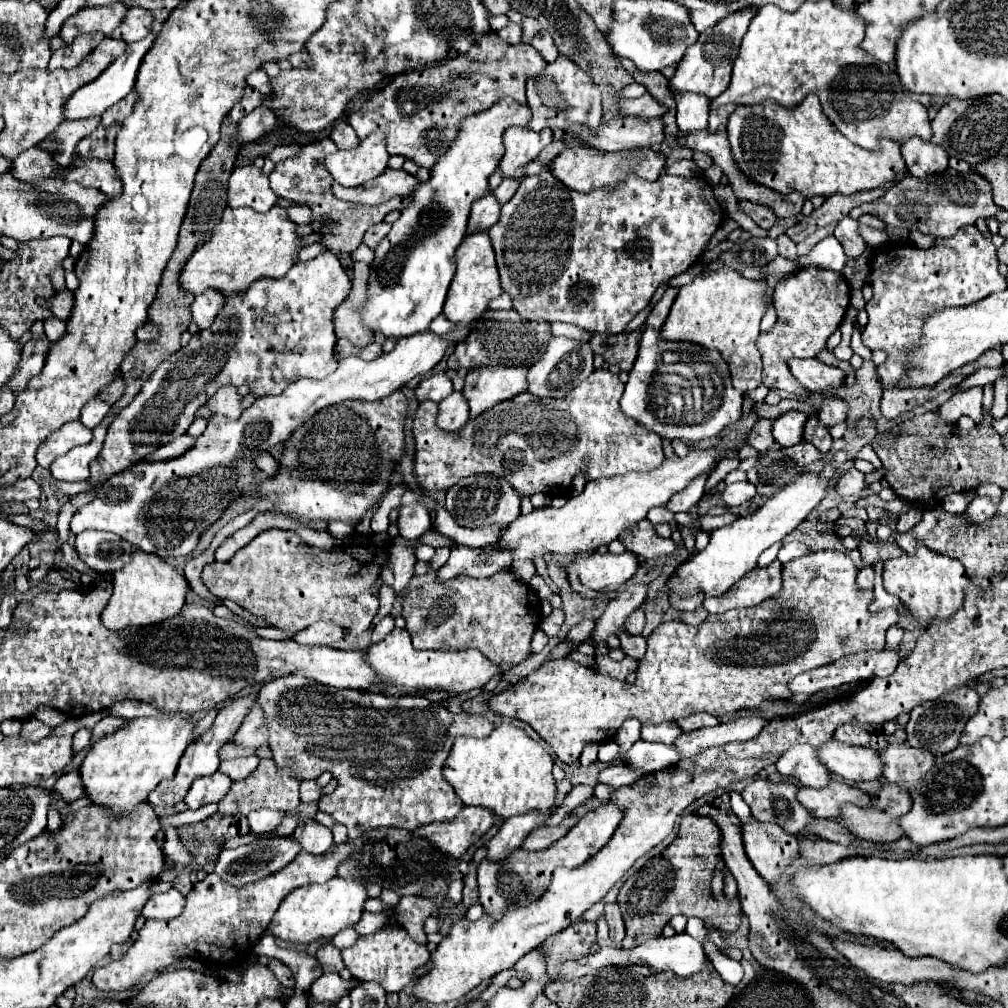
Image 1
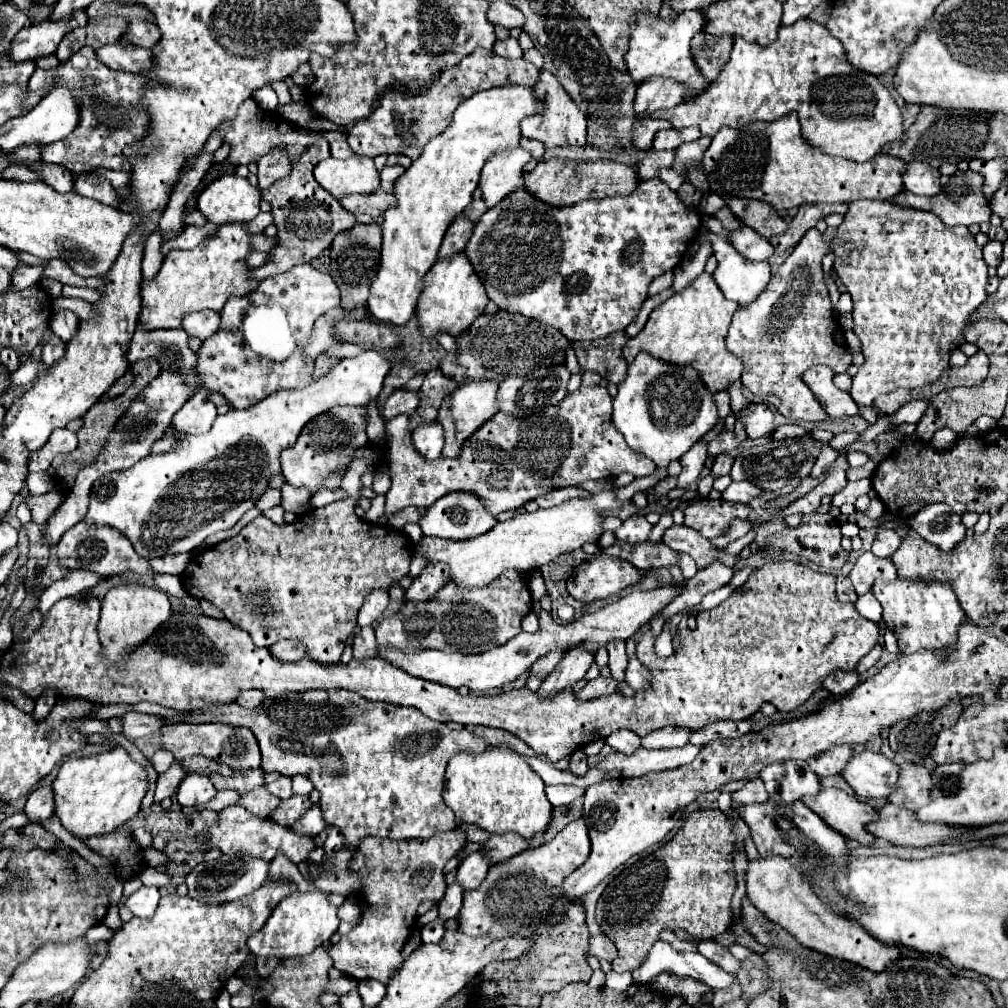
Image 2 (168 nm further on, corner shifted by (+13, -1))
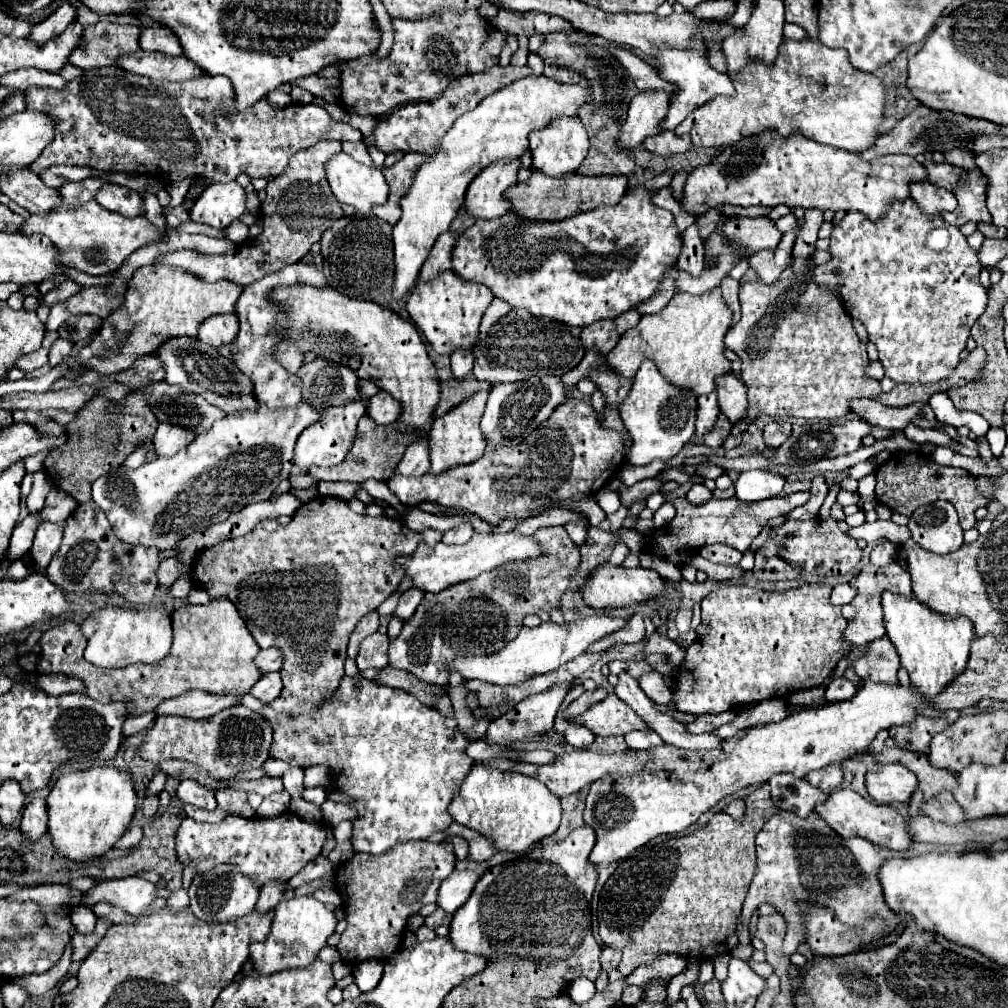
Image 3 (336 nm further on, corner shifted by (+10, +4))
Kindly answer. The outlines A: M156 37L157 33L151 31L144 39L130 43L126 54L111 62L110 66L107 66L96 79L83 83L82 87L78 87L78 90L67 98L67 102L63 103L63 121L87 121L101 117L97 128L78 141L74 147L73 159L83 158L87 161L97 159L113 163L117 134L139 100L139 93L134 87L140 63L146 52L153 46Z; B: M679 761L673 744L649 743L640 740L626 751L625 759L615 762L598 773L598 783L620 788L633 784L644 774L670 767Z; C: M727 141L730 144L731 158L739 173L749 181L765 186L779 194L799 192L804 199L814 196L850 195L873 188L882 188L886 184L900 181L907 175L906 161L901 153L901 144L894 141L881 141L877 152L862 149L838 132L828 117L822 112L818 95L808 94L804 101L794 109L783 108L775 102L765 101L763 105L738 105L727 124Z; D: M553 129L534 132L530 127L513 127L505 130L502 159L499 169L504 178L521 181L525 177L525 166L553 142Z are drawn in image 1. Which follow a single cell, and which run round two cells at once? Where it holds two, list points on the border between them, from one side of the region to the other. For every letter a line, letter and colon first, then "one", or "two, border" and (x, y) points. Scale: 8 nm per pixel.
A: two, border (133, 90), (116, 103), (113, 103), (101, 117)
B: two, border (620, 761), (631, 767), (642, 775)
C: one
D: one

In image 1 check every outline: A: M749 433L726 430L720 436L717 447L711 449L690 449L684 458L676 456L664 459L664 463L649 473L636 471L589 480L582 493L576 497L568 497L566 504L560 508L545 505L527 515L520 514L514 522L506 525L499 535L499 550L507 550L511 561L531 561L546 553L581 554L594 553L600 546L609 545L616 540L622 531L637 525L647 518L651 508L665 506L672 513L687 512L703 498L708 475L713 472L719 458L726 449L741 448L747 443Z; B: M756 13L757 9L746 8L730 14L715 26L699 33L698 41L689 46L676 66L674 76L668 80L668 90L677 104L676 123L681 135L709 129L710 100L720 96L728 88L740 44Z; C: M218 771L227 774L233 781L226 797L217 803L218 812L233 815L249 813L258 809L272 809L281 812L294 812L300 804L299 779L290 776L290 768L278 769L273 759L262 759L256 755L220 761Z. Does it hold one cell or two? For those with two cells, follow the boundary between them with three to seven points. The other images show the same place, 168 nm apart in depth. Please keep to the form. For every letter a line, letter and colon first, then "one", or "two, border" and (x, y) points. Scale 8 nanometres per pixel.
A: two, border (708, 474), (706, 472), (700, 473), (688, 485), (680, 489), (665, 505)
B: two, border (674, 97), (679, 93), (694, 92), (701, 94), (709, 100)
C: two, border (260, 758), (256, 768), (247, 777), (233, 781)

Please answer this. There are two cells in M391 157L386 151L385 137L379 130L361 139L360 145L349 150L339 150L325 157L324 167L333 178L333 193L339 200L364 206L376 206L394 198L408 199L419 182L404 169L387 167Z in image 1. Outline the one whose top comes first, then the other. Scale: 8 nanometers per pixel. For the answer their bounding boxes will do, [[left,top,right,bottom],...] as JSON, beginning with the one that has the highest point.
[[324,130,390,188],[333,167,419,206]]

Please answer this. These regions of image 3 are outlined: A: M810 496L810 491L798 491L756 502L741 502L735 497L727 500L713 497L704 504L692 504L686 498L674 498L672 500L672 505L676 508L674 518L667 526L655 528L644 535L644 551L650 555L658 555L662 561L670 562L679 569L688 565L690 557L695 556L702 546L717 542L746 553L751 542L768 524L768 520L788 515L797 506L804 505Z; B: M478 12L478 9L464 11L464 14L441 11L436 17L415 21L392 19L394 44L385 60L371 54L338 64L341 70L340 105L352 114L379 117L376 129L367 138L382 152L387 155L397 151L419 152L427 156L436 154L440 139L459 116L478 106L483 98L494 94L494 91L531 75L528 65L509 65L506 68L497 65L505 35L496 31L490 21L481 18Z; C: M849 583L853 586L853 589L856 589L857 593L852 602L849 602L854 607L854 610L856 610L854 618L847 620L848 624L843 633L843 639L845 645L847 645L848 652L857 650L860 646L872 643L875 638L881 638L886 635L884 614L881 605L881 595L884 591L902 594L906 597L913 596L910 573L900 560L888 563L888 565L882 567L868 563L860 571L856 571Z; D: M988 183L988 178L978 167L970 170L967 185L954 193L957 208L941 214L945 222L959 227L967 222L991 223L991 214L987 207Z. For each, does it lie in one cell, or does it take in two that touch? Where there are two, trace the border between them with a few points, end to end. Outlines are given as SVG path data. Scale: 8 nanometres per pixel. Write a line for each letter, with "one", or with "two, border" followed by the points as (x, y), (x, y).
A: one
B: two, border (496, 65), (477, 73), (460, 75), (433, 99), (405, 103), (379, 117)
C: one
D: one

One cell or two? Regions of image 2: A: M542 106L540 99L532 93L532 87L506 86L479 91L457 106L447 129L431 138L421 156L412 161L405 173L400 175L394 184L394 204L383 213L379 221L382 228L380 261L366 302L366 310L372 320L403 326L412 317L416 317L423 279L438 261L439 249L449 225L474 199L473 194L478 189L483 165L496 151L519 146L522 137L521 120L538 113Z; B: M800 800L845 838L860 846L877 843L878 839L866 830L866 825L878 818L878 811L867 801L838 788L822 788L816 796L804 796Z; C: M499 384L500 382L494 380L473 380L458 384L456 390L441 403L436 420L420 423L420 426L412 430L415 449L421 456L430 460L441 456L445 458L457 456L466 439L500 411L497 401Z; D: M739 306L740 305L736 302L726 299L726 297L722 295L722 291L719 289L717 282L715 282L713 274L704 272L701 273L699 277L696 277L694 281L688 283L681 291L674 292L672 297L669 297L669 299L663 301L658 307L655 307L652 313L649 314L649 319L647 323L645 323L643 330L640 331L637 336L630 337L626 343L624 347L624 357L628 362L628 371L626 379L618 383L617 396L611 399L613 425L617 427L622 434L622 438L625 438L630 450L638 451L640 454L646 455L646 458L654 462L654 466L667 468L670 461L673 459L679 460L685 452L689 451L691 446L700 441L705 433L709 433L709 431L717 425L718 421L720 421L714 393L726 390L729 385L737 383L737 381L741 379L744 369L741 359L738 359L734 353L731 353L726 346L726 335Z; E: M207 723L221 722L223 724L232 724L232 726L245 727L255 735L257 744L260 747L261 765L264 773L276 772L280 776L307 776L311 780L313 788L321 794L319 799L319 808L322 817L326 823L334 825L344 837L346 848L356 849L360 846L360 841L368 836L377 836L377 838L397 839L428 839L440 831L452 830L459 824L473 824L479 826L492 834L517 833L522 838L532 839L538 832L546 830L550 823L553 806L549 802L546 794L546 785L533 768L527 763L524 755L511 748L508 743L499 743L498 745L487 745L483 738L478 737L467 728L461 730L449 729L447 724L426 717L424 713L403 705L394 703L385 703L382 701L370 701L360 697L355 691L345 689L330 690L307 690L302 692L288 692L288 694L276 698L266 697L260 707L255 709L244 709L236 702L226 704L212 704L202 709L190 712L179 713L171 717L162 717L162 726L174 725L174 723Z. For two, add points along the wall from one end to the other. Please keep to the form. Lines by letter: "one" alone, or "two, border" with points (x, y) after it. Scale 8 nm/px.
A: one
B: one
C: two, border (437, 419), (444, 436), (442, 455)
D: two, border (628, 363), (641, 350), (647, 350), (663, 360), (692, 366), (713, 394)
E: two, border (488, 745), (479, 753), (457, 752), (446, 765), (442, 798), (452, 811), (458, 824)

